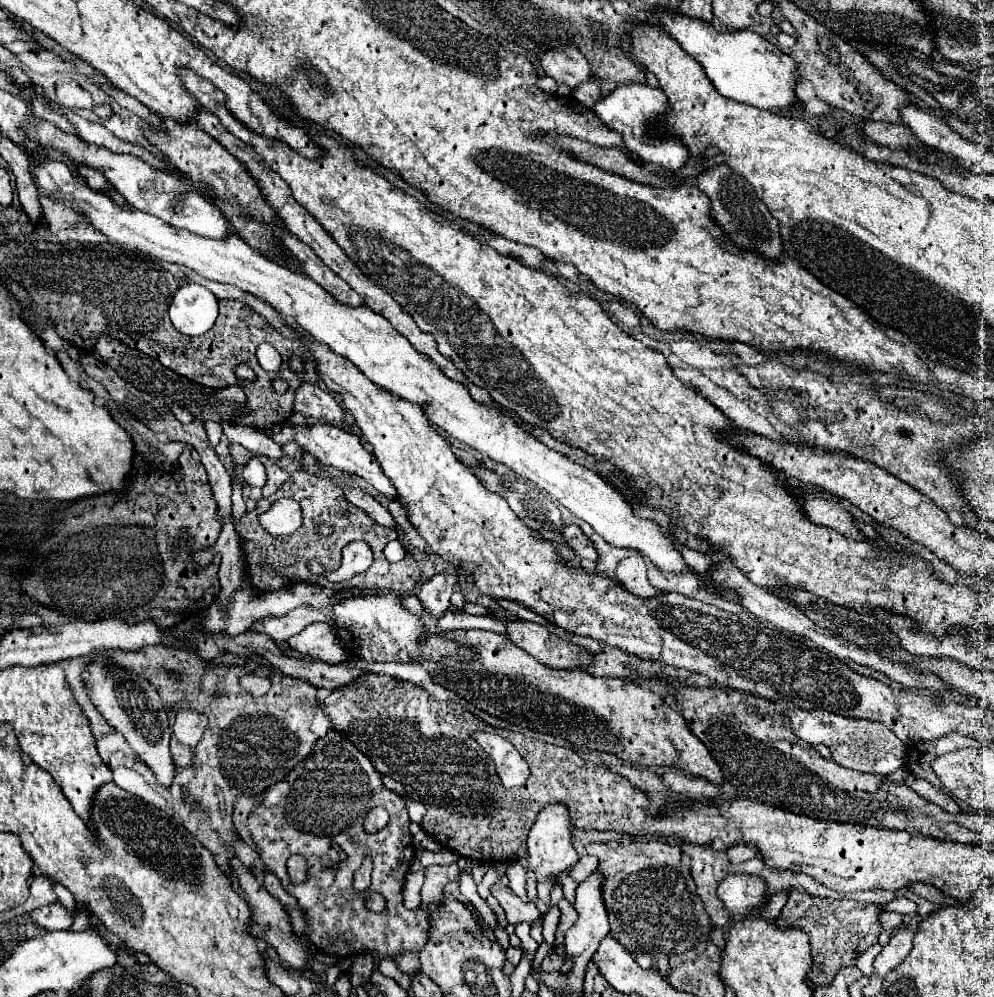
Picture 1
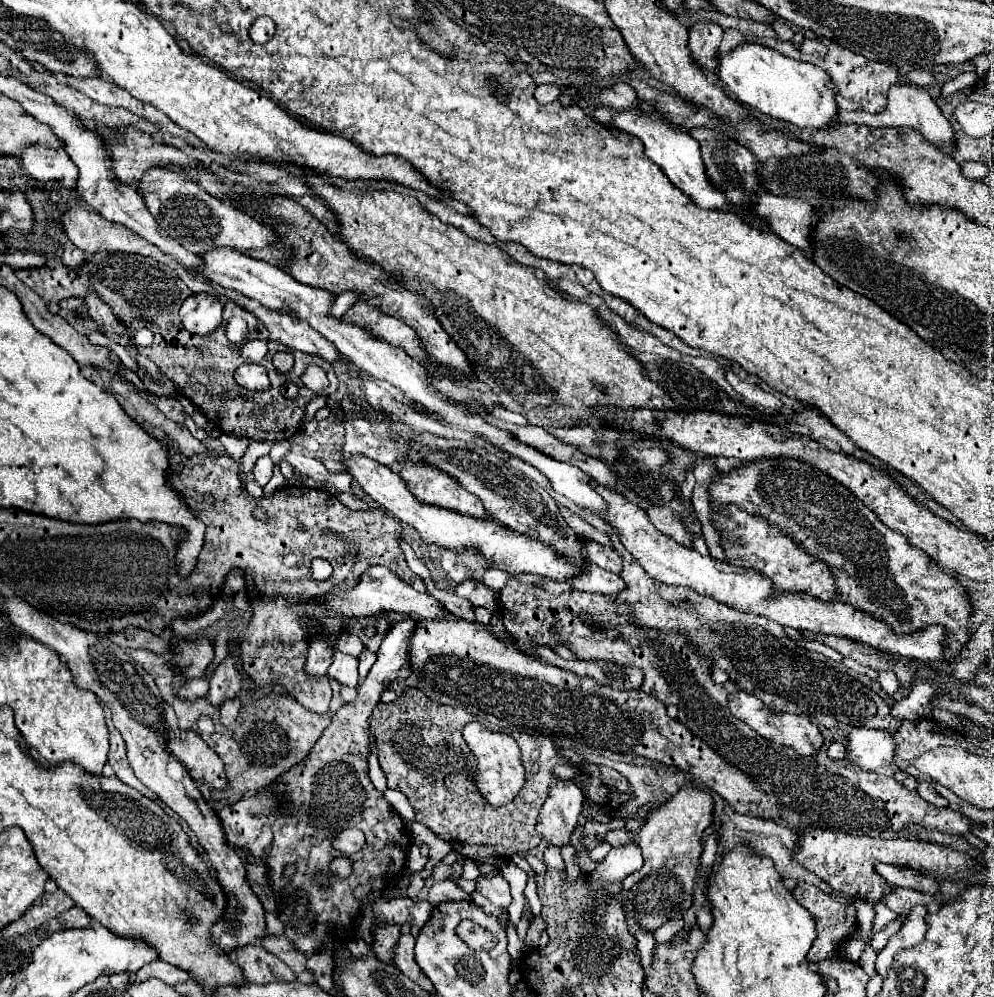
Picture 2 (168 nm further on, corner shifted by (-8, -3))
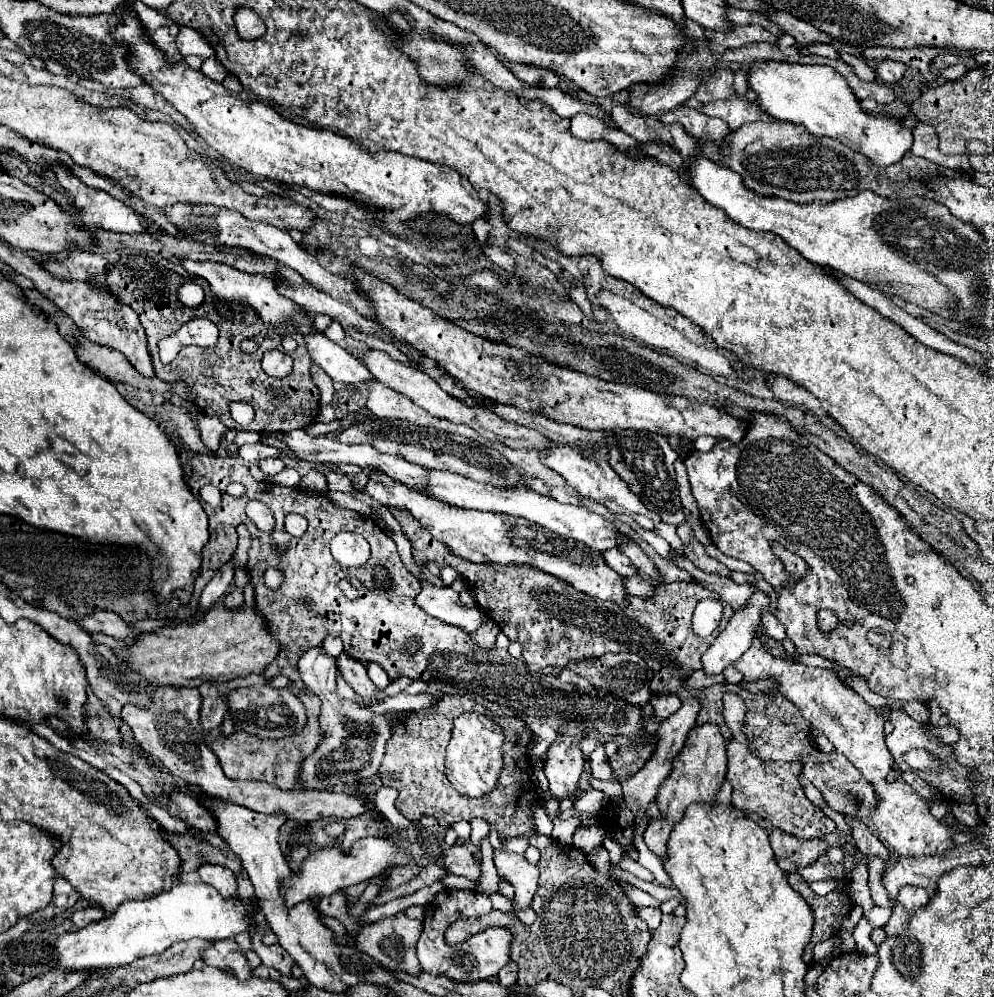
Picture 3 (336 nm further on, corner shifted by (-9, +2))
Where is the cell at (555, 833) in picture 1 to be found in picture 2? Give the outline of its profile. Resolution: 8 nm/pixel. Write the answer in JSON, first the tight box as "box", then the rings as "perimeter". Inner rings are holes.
{"box":[538,780,584,846],"perimeter":[[[558,780],[550,788],[550,796],[542,804],[538,816],[538,834],[556,846],[570,844],[570,836],[580,820],[584,794],[572,780]]]}

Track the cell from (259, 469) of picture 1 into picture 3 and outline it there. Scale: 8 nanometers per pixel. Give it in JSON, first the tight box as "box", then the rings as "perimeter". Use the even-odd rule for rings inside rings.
{"box":[259,457,284,476],"perimeter":[[[269,457],[259,461],[259,467],[262,472],[267,476],[273,476],[284,469],[284,463],[280,458]]]}

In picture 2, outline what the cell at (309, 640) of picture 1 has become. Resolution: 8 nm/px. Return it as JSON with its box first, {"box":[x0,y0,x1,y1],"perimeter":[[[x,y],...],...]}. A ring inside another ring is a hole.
{"box":[328,652,358,688],"perimeter":[[[334,652],[332,664],[328,668],[328,676],[338,680],[342,686],[350,686],[350,688],[358,688],[358,658],[342,654],[342,652]]]}

